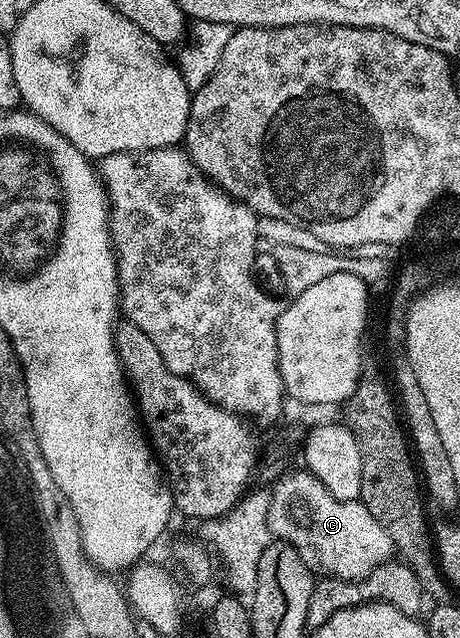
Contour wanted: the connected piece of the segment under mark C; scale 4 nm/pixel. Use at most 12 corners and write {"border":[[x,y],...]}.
{"border":[[314,473],[272,486],[269,531],[312,573],[358,581],[394,556],[364,503]]}

